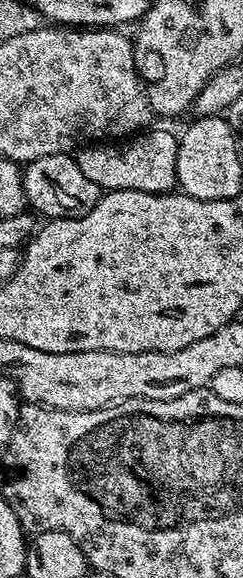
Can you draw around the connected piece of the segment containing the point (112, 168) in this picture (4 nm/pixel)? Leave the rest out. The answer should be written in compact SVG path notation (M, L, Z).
M144 129L126 140L104 140L98 144L84 144L74 151L77 168L89 176L100 191L136 190L165 194L176 189L175 168L179 139L167 130Z

